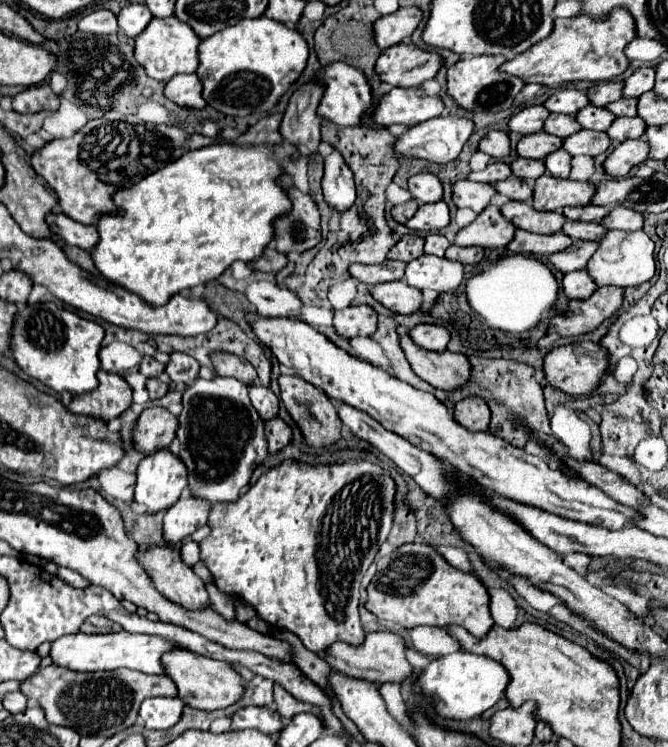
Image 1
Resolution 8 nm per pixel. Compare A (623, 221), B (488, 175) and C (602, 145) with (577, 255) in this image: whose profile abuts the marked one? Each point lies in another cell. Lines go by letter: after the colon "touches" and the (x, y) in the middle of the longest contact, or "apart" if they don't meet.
A: apart
B: apart
C: apart

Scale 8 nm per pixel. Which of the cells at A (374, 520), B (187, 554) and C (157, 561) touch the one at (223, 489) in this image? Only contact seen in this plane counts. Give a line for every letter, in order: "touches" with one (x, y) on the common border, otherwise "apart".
A: touches (232, 501)
B: apart
C: apart

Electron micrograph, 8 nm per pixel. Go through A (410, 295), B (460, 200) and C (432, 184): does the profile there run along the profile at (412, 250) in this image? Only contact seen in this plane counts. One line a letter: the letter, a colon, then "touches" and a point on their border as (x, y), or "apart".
A: apart
B: apart
C: apart

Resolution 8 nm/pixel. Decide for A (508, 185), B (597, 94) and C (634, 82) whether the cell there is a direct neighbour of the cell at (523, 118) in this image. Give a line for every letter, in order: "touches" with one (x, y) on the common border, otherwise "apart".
A: apart
B: apart
C: apart

